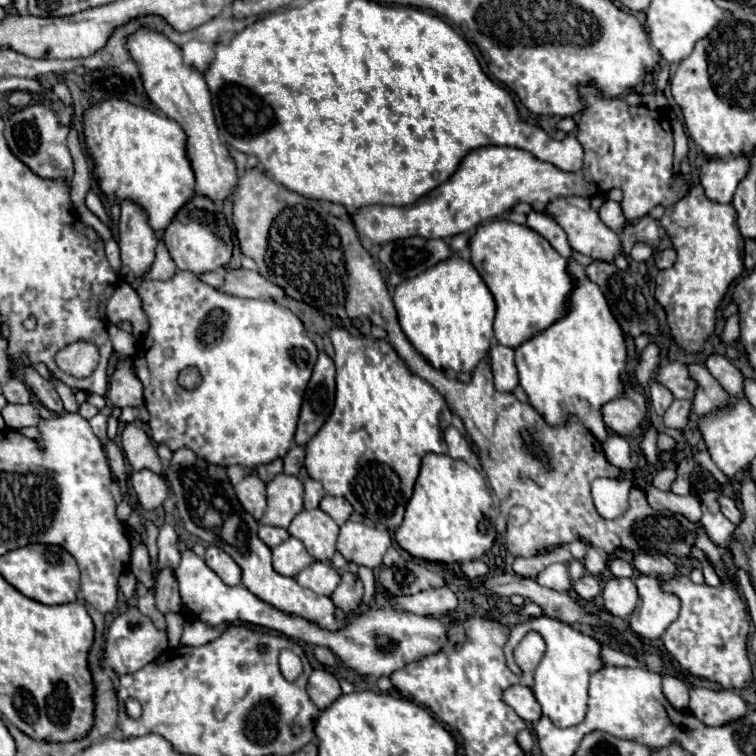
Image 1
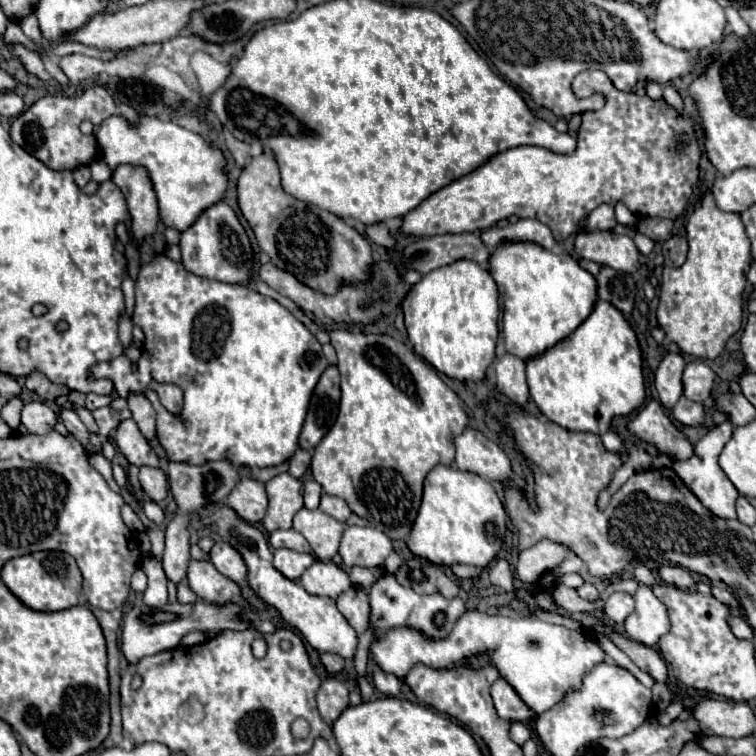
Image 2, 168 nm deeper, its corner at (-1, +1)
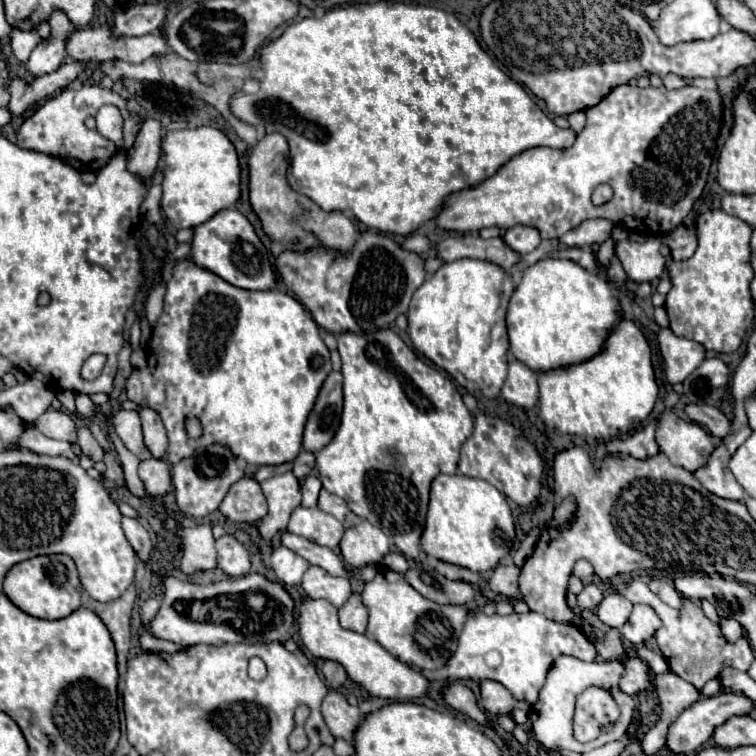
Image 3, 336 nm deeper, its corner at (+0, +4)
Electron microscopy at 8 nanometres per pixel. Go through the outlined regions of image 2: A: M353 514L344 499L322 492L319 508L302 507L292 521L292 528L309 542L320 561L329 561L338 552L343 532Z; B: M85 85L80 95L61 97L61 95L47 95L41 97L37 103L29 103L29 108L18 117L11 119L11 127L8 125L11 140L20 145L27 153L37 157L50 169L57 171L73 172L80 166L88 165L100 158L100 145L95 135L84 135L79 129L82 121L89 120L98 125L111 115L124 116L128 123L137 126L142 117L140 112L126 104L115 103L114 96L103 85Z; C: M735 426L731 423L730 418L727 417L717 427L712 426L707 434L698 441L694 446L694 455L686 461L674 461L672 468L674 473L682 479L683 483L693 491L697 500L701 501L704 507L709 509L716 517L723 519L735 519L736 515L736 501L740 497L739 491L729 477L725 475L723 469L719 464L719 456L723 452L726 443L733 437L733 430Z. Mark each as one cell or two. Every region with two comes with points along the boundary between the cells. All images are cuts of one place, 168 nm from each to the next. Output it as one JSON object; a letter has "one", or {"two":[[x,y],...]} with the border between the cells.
{"A":{"two":[[318,508],[332,516],[346,524]]},"B":"one","C":"one"}

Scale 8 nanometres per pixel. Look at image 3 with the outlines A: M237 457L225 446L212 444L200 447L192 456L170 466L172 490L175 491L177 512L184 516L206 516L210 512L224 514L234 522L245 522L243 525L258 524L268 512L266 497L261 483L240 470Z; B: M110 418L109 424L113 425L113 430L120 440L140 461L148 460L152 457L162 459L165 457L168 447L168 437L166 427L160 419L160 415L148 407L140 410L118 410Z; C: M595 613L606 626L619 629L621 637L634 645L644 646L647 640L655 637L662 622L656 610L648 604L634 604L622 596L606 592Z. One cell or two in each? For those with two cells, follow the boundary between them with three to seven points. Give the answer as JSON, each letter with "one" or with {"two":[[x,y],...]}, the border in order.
{"A":{"two":[[246,473],[227,490],[221,499],[218,511]]},"B":{"two":[[137,411],[143,443],[153,456]]},"C":{"two":[[633,605],[629,616],[620,629]]}}

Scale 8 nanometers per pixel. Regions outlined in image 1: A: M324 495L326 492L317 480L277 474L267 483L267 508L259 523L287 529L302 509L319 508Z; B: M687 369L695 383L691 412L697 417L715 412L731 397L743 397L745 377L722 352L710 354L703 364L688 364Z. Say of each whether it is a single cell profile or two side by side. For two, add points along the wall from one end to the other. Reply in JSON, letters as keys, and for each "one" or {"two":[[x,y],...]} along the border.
{"A":{"two":[[303,480],[303,494],[303,508]]},"B":{"two":[[702,365],[716,381],[731,396]]}}

